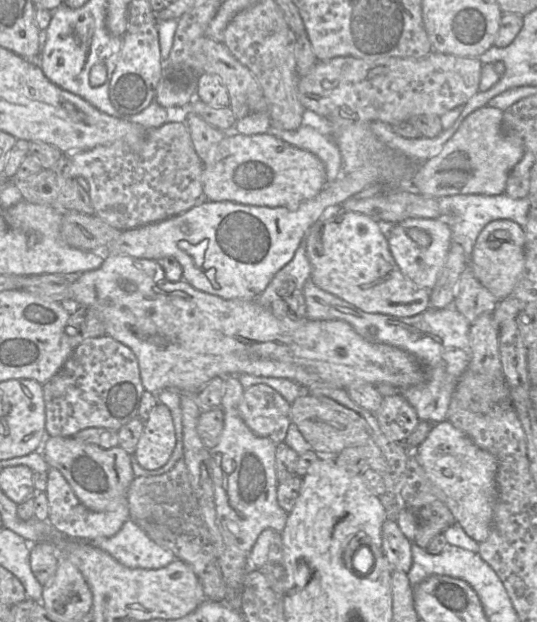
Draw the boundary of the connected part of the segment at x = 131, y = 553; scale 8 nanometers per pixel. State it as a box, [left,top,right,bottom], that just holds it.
[87,518,175,569]

